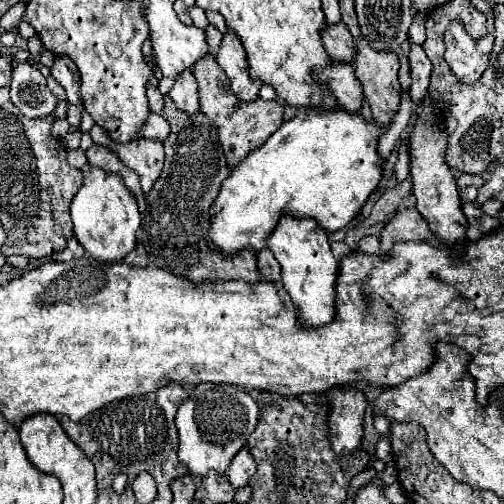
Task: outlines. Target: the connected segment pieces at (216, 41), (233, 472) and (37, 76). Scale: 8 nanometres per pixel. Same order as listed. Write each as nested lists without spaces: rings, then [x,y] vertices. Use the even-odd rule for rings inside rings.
[[[208,25],[208,27],[206,27],[206,39],[208,39],[208,47],[210,47],[210,53],[216,53],[216,51],[218,51],[218,47],[220,47],[220,39],[222,39],[222,33],[220,33],[216,27]]]
[[[242,447],[242,451],[236,455],[236,459],[232,459],[226,475],[228,475],[230,483],[232,483],[232,487],[240,489],[240,487],[248,485],[254,471],[256,471],[256,463],[254,463],[252,455],[250,455],[248,447]]]
[[[12,63],[12,81],[10,81],[10,99],[16,109],[30,117],[52,115],[58,99],[48,91],[46,79],[32,63]]]

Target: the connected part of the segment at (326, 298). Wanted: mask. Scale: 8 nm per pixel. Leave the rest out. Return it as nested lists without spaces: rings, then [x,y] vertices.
[[[294,215],[280,217],[278,225],[266,239],[266,247],[272,251],[282,267],[282,283],[290,293],[304,325],[326,325],[334,317],[334,287],[338,277],[338,261],[334,259],[326,231],[314,219],[300,219]]]

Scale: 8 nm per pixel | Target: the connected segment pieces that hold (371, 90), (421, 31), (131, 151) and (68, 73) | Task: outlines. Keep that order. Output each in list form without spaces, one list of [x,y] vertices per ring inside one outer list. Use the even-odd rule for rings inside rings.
[[[360,39],[358,45],[356,45],[356,59],[352,63],[354,63],[354,69],[356,69],[356,77],[362,83],[364,97],[370,103],[374,119],[380,125],[388,127],[392,117],[396,115],[396,109],[398,109],[398,103],[400,103],[400,81],[398,81],[400,61],[398,61],[396,53],[394,51],[386,51],[386,53],[384,51],[376,51],[376,49],[372,49],[368,45],[366,39]]]
[[[421,13],[415,14],[411,26],[409,27],[408,35],[410,36],[413,43],[423,45],[426,39],[425,15]]]
[[[94,125],[90,135],[92,135],[94,145],[108,147],[110,151],[114,151],[120,157],[120,161],[126,167],[130,167],[132,171],[136,171],[140,175],[144,193],[148,193],[152,189],[152,183],[158,179],[158,175],[162,171],[162,163],[164,163],[162,141],[140,137],[130,143],[116,143],[110,139],[110,135],[100,125]]]
[[[56,57],[50,75],[54,77],[54,81],[58,81],[64,87],[66,99],[72,105],[82,103],[80,101],[80,77],[78,77],[78,71],[76,71],[76,65],[68,57]]]

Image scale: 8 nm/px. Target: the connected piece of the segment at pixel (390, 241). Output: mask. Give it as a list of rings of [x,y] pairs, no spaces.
[[[416,209],[398,211],[380,233],[380,251],[388,253],[398,241],[426,241],[432,245],[440,245],[436,235],[430,231],[426,219]]]

